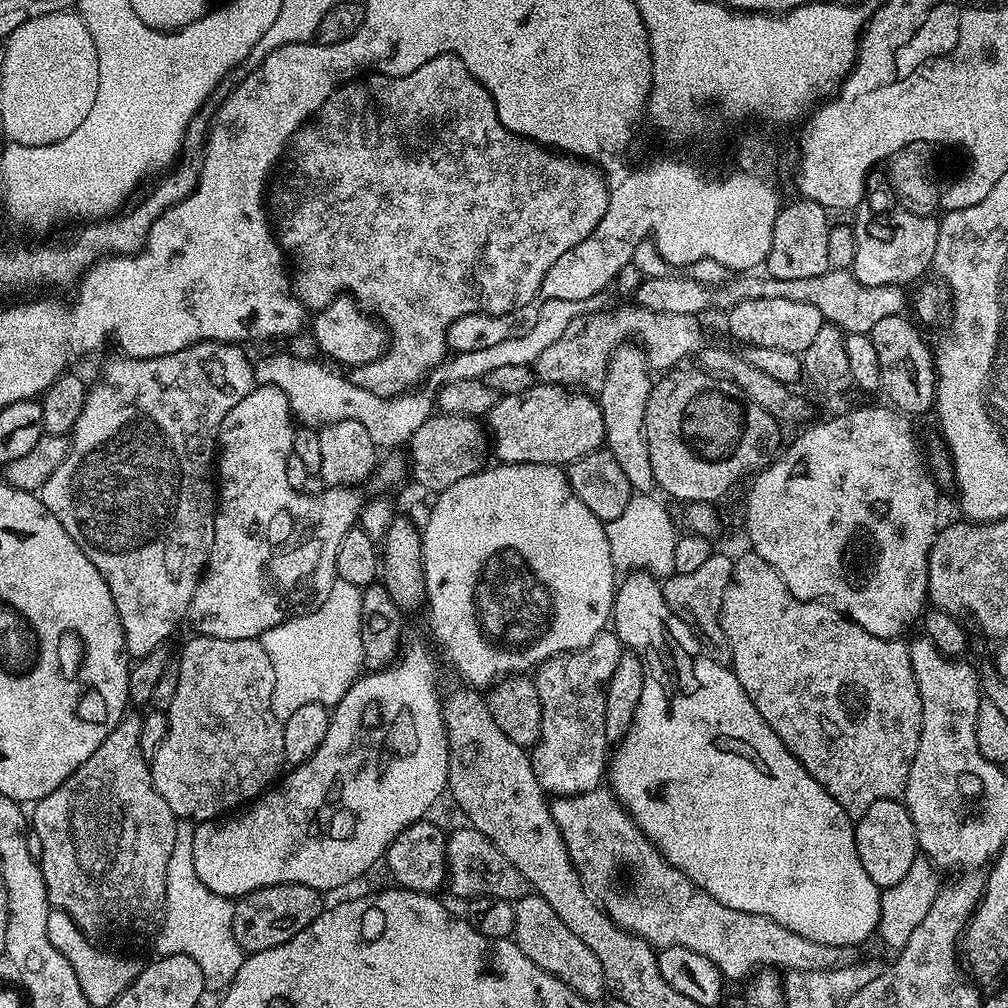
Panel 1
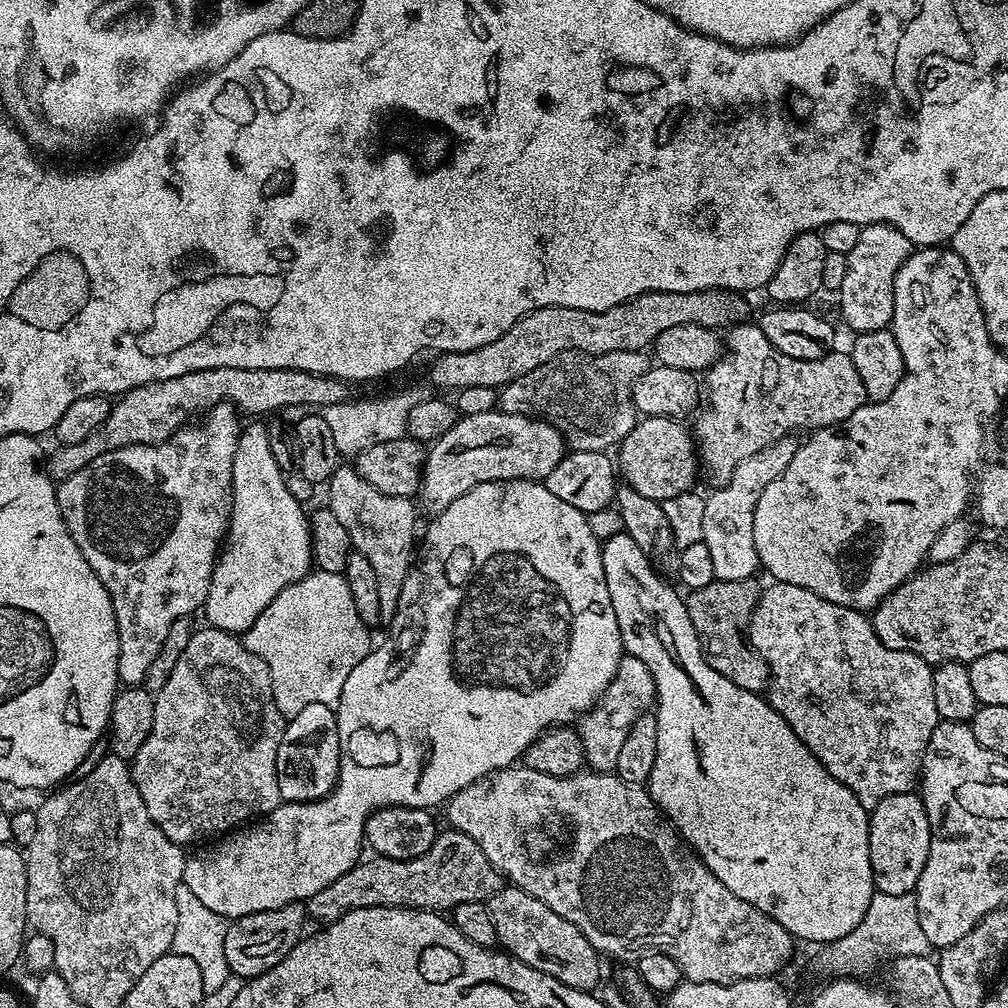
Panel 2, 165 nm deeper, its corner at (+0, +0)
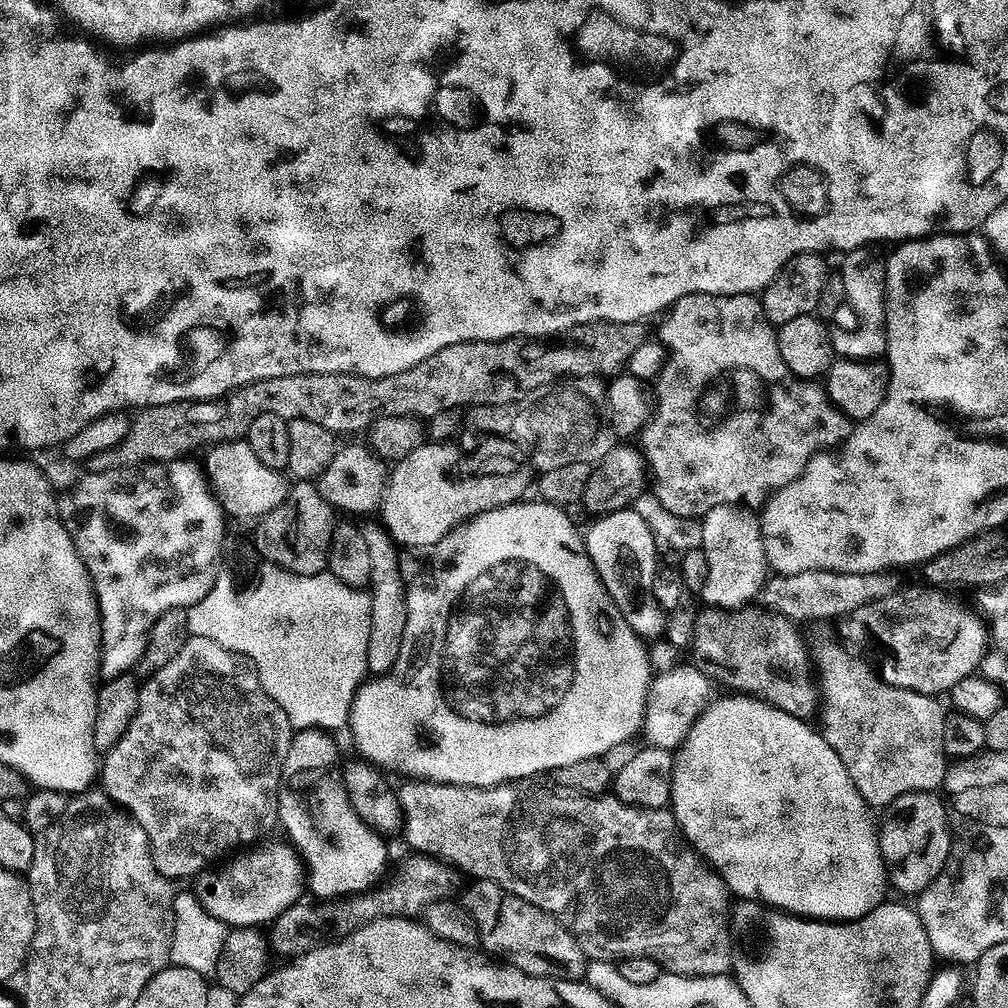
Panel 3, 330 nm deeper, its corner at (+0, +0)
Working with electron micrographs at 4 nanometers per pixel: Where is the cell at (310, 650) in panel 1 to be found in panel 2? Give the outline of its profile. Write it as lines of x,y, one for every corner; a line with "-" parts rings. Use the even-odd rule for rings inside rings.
316,570
307,576
303,576
298,582
286,586
286,590
282,590
278,594
278,598
274,598
274,602
270,602
270,606
266,606
266,610
262,610
262,614
258,614
254,626
250,626
248,631
243,633
242,642
246,646
246,650
258,654
258,658
262,658
262,662
266,662
272,679
274,702
278,706
278,710
287,718
298,714
298,710
303,710
306,706
310,706
310,702
322,702
323,704
335,706
340,700
342,686
346,683
350,670
354,670
354,666
358,666
358,662
362,662
362,658
366,658
366,654
372,651
374,647
374,640
368,637
368,632
370,632
369,625
364,624
362,618
358,618
358,610
354,610
354,598
350,598
350,586
346,586
343,575
338,572

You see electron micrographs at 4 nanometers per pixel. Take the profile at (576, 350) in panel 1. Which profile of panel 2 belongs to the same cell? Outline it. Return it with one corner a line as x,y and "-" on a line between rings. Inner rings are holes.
618,350
601,356
589,352
563,352
549,364
538,366
538,370
530,370
530,374
504,385
498,396
498,408
501,412
531,416
552,424
563,434
565,445
573,452
578,450
608,452
620,445
626,434
630,434
630,430
634,430
638,413
636,407
632,405
632,391
638,378
646,374
649,366
650,356
644,350
639,352

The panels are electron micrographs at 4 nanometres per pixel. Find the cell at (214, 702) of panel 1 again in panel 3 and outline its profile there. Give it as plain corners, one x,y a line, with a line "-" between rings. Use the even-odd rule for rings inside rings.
189,635
182,650
178,650
178,654
174,654
174,658
170,658
170,662
166,662
166,666
162,666
162,670
158,670
140,684
136,712
130,718
130,724
126,726
125,733
118,738
118,742
114,742
114,746
109,752
103,753
102,759
99,761
98,784
113,805
119,806
131,819
135,820
138,826
142,826
152,847
154,866
160,873
173,882
184,880
187,876
196,878
201,872
211,869
217,862
223,861
229,854
235,853
245,846
252,846
263,841
265,839
263,836
272,827
274,829
277,827
280,819
278,794
280,793
282,762
286,762
286,754
292,745
293,735
293,726
286,718
282,706
278,706
278,702
274,702
274,698
270,698
270,694
266,694
266,690
262,690
262,682
258,678
258,674
244,657
239,656
236,652
226,650
226,646
218,646
218,642
214,642
210,638

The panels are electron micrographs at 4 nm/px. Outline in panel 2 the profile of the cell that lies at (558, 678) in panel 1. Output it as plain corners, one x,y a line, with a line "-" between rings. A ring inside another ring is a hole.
625,655
607,690
600,695
594,707
585,712
578,721
585,765
593,772
615,773
618,754
622,754
626,734
630,734
637,718
645,715
655,702
656,683
646,662

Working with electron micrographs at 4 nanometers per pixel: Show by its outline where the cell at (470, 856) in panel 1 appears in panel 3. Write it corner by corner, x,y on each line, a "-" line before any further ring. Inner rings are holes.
412,854
409,857
396,874
396,885
381,896
369,895
351,902
318,902
314,906
304,904
305,902
291,904
285,912
278,914
278,918
267,929
266,939
271,955
284,956
280,958
301,956
350,935
355,928
361,928
380,916
419,917
424,908
430,906
430,902
451,897
457,891
458,873
455,868
429,856
-
368,898
369,900
364,900

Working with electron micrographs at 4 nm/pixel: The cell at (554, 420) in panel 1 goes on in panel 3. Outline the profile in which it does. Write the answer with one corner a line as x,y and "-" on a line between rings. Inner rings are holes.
488,438
485,444
477,446
472,457
459,452
454,445
452,442
421,442
417,448
410,450
410,454
406,454
406,458
391,465
386,476
384,496
380,499
378,516
384,519
386,530
384,532
390,537
393,545
405,544
408,550
431,549
442,537
450,534
450,530
465,524
471,516
517,503
523,497
520,495
530,488
529,469
522,463
516,445
510,441
503,438

